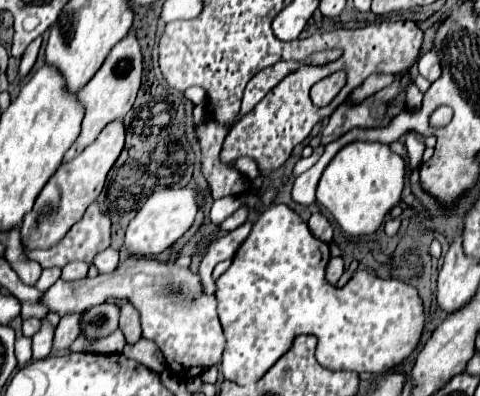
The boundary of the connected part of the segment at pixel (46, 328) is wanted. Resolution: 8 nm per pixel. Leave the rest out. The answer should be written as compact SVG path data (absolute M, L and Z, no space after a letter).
M43 319L43 327L33 335L33 359L43 359L51 353L53 325Z

